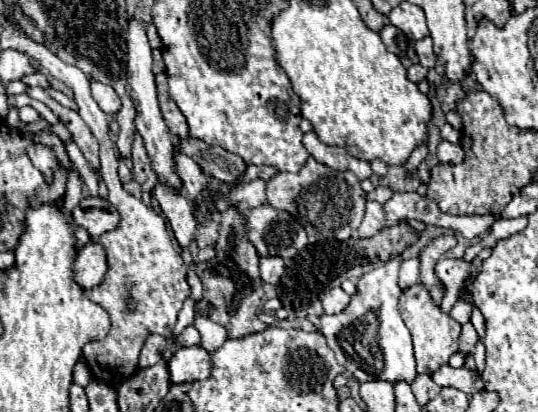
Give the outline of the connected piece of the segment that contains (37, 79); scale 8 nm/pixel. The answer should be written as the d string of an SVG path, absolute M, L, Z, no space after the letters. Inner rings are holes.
M39 72L29 74L29 76L23 76L23 78L21 78L21 82L29 84L29 86L41 86L41 88L49 88L49 86L51 86L49 78L47 78L47 76L43 76L43 74L39 74Z

